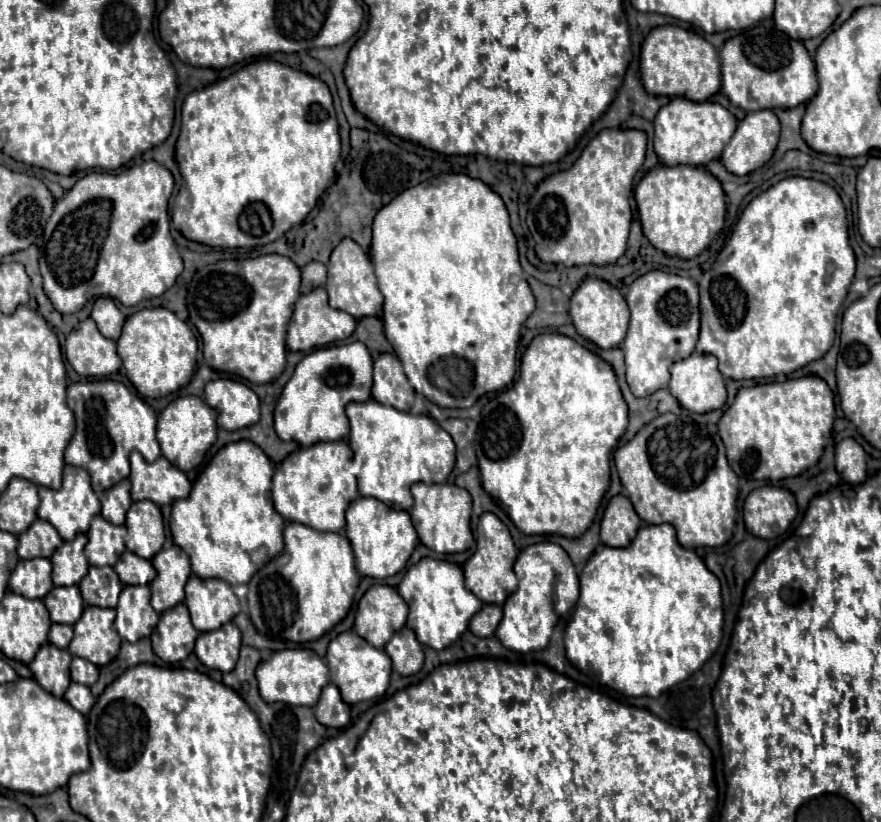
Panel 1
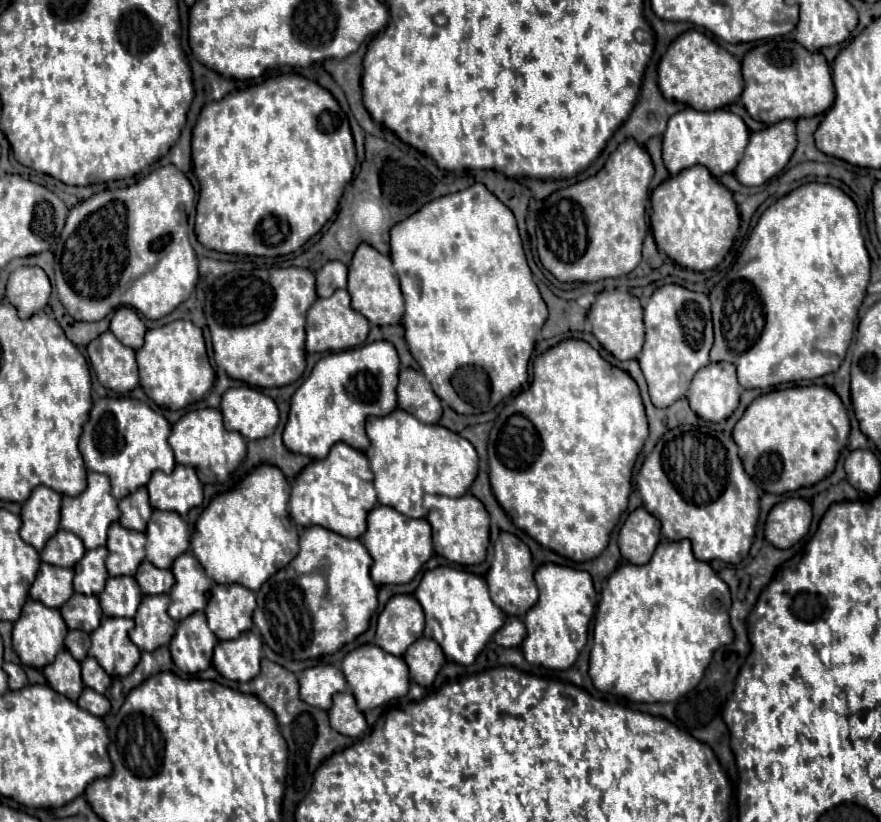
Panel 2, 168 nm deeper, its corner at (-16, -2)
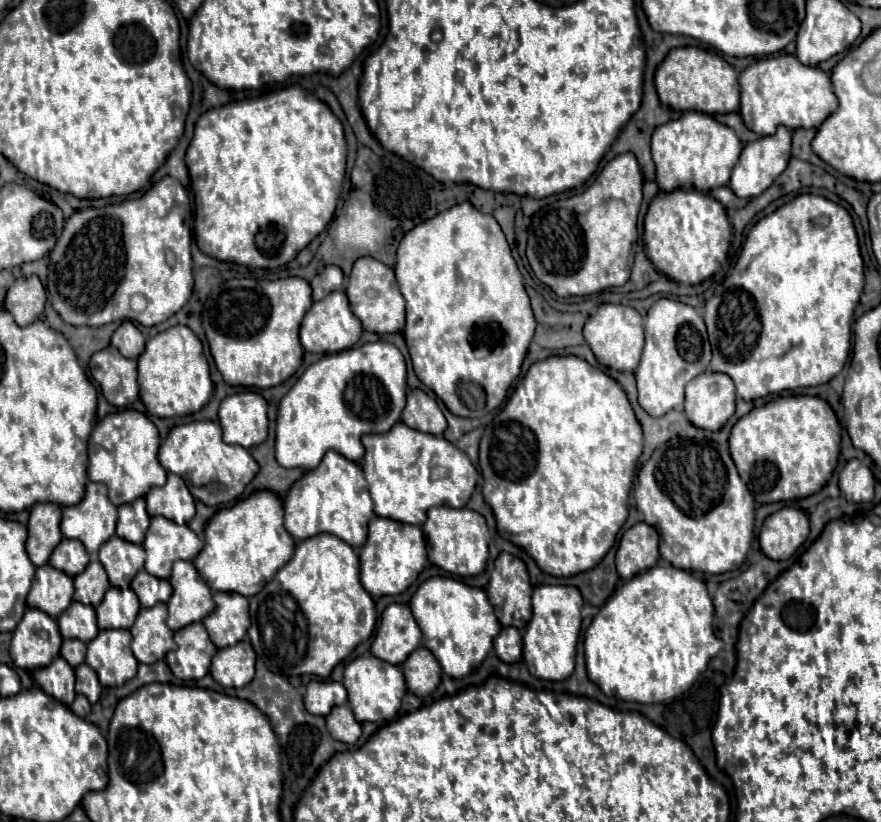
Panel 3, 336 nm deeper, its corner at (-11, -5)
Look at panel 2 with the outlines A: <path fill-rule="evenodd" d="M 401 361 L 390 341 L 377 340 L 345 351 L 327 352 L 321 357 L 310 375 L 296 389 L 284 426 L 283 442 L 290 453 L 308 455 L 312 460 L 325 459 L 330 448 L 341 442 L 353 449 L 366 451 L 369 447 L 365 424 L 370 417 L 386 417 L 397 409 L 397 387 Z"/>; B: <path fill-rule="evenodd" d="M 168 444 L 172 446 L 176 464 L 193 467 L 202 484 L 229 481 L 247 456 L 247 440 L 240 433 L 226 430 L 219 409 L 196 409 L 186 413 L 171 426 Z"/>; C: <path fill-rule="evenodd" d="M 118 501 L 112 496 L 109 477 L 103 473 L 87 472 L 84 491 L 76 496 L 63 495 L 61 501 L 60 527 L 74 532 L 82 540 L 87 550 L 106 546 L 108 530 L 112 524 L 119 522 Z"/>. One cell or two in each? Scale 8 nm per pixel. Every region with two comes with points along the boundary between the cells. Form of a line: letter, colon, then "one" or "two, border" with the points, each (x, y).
A: one
B: one
C: one

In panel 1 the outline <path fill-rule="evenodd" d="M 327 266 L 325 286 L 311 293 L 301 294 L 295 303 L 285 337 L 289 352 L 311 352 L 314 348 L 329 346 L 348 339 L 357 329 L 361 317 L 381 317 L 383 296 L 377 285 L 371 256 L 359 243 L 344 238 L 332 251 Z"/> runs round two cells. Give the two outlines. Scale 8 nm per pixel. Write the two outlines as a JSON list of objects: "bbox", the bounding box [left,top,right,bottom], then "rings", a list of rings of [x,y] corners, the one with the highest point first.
[{"bbox":[325,238,383,320],"rings":[[[344,238],[332,251],[326,266],[325,290],[330,307],[341,309],[341,311],[345,311],[357,320],[368,316],[381,317],[383,313],[383,296],[377,285],[375,270],[367,250],[351,238]]]},{"bbox":[286,286,357,352],"rings":[[[325,286],[316,287],[311,293],[301,294],[295,303],[287,326],[286,348],[289,352],[311,352],[314,348],[348,339],[355,329],[357,329],[357,319],[341,309],[330,307]]]}]

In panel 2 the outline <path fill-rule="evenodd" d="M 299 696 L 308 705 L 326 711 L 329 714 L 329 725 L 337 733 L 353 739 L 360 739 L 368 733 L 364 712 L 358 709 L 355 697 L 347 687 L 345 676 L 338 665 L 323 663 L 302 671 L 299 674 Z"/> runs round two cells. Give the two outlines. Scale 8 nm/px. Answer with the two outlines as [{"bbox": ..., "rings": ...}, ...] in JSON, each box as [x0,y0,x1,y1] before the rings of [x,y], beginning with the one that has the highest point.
[{"bbox":[299,663,349,712],"rings":[[[323,663],[309,667],[299,674],[299,696],[302,701],[328,712],[333,696],[349,690],[338,665]]]},{"bbox":[327,690,368,739],"rings":[[[350,690],[334,694],[333,705],[327,713],[329,725],[341,735],[360,739],[368,733],[364,712],[358,709],[355,697]]]}]

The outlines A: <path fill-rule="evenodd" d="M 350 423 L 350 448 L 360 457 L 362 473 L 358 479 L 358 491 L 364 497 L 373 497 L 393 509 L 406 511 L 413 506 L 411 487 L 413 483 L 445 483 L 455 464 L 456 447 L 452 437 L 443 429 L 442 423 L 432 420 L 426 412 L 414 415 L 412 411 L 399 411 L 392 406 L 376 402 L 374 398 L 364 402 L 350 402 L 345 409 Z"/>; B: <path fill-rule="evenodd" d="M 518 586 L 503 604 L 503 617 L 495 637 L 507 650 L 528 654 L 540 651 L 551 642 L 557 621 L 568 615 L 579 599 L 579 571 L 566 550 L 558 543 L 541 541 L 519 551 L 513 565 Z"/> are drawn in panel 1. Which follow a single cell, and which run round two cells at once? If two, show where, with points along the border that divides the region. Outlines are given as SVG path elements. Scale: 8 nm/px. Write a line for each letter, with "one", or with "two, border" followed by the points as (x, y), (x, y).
A: one
B: one

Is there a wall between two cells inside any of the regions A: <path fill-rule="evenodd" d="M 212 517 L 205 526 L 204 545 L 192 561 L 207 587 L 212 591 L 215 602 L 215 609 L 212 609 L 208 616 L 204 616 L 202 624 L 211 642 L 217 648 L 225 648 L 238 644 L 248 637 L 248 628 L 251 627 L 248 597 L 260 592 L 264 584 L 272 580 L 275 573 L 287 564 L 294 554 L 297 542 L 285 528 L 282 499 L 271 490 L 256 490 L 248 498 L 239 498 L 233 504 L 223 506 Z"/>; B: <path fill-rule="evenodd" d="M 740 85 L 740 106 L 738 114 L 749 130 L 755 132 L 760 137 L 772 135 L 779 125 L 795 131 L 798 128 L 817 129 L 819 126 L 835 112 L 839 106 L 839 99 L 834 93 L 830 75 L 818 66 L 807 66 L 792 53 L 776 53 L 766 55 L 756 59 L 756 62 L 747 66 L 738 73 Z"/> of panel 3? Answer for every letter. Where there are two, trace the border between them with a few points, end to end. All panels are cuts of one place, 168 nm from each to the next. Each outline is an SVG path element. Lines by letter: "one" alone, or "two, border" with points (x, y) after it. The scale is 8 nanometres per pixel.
A: two, border (212, 593), (218, 590), (237, 591), (247, 597)
B: one

